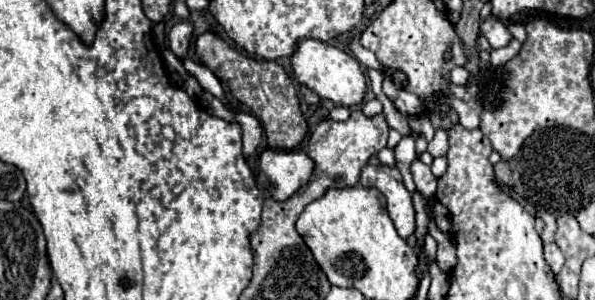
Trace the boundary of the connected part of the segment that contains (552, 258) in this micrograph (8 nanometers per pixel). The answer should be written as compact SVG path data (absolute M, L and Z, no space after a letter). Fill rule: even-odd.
M547 243L547 245L545 245L545 261L547 261L547 265L551 267L551 271L553 271L555 275L561 271L561 267L563 267L563 263L565 263L565 257L563 257L561 249L559 249L555 243Z

